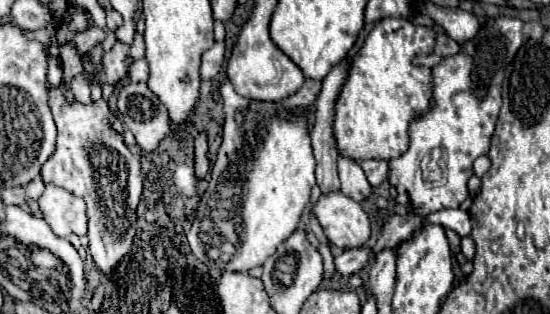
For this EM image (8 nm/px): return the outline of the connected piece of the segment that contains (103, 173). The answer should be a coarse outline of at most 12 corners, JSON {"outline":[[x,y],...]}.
{"outline":[[64,101],[44,183],[88,207],[102,273],[128,255],[142,197],[140,159],[106,101]]}

